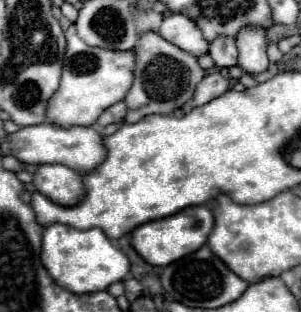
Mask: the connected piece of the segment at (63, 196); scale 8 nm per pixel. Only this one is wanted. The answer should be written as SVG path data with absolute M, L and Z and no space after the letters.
M39 165L33 175L33 185L59 205L75 205L85 195L81 175L65 165Z

